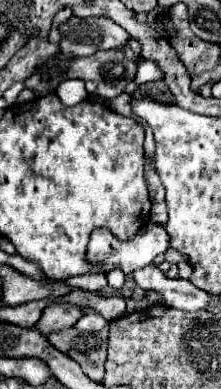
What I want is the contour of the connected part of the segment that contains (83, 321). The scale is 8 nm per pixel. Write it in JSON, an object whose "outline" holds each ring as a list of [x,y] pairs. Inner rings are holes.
{"outline":[[[84,314],[78,322],[76,322],[76,328],[78,330],[84,330],[84,332],[98,332],[106,326],[108,322],[100,316],[100,314]]]}

